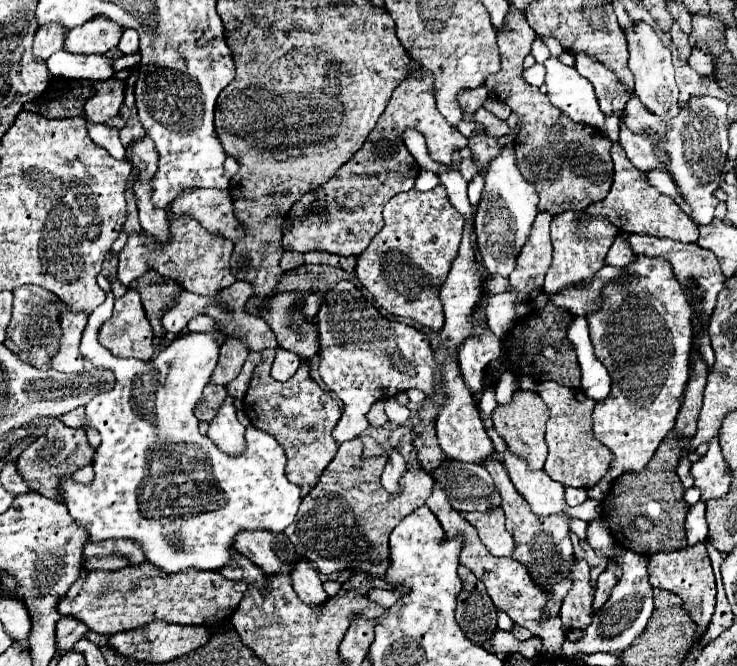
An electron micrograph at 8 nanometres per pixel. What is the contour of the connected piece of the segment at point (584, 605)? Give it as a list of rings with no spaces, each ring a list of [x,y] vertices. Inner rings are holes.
[[[573,560],[571,580],[573,588],[565,596],[559,616],[563,620],[563,632],[567,640],[579,640],[593,616],[593,586],[589,578],[589,564],[585,560]]]

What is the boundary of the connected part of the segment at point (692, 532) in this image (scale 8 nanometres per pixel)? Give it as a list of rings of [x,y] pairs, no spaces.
[[[699,500],[695,506],[691,506],[691,510],[687,512],[685,530],[687,530],[687,542],[689,542],[689,546],[695,546],[697,542],[705,542],[707,540],[705,502]]]

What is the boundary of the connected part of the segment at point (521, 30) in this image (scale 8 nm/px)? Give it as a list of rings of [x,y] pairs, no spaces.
[[[511,6],[507,12],[507,32],[497,34],[501,52],[501,70],[485,80],[489,90],[497,92],[497,100],[505,102],[517,116],[521,116],[521,132],[515,138],[517,166],[527,182],[537,188],[539,212],[561,214],[565,210],[585,210],[589,204],[599,202],[607,196],[613,184],[613,162],[611,162],[611,140],[605,138],[597,128],[573,122],[567,114],[555,108],[539,88],[529,86],[523,78],[523,60],[531,52],[531,44],[537,38],[535,30],[529,28],[525,12]]]

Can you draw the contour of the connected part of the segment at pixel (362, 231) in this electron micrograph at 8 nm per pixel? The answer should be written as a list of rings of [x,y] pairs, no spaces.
[[[423,72],[421,78],[403,80],[391,94],[385,112],[379,116],[375,130],[369,134],[363,148],[345,162],[335,176],[321,188],[303,194],[293,206],[293,228],[283,236],[283,248],[291,252],[325,250],[339,256],[359,256],[373,236],[383,228],[383,206],[399,192],[411,190],[419,166],[409,154],[401,134],[407,128],[423,132],[427,148],[435,162],[451,166],[453,152],[467,146],[467,138],[439,114],[435,108],[435,94],[431,90],[433,74]]]

